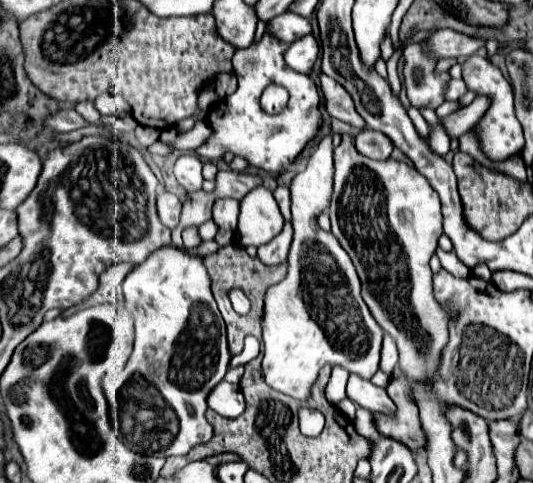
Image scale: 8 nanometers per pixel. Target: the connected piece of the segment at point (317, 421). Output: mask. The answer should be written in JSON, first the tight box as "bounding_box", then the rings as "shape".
{"bounding_box":[299,406,325,436],"shape":[[[307,406],[299,408],[299,426],[305,436],[319,436],[323,430],[323,424],[325,424],[325,418],[319,410],[307,408]]]}

